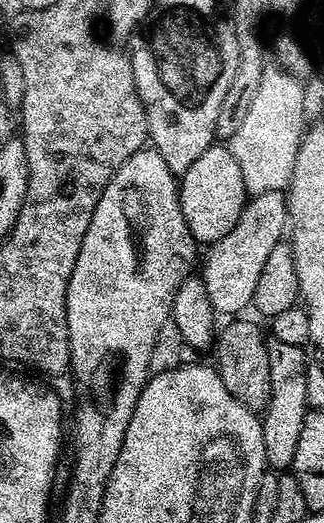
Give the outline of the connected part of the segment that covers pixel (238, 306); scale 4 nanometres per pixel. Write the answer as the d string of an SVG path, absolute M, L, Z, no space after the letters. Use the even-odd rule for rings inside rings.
M279 190L257 194L246 201L235 228L206 249L208 252L201 277L216 313L235 316L252 305L264 261L275 248L275 244L282 241L287 225L286 195Z

